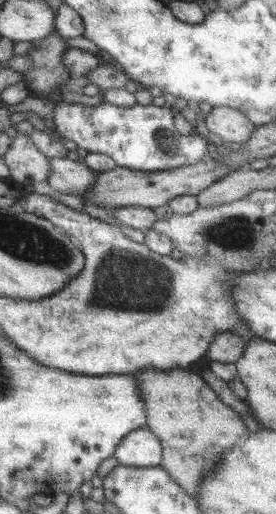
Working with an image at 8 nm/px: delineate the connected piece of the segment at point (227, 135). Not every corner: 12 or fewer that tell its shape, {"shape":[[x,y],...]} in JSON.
{"shape":[[234,107],[207,117],[220,142],[248,142],[259,126]]}

